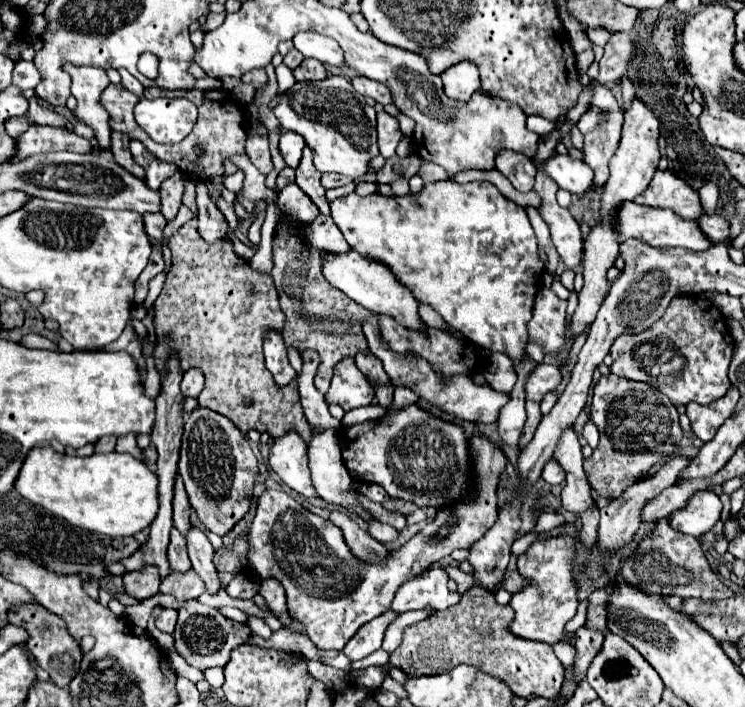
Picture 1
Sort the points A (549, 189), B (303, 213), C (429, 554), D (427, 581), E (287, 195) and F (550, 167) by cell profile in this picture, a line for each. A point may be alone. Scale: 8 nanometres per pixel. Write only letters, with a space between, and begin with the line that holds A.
A
B E
C
D
F

